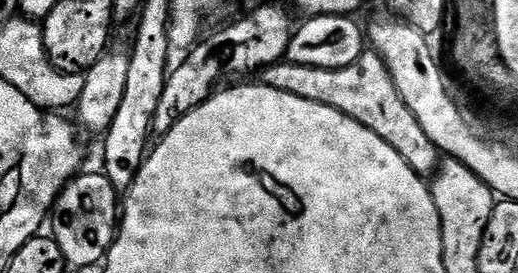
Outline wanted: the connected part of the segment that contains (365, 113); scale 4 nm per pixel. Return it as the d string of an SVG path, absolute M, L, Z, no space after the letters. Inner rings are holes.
M372 50L362 51L354 64L346 68L316 68L282 62L264 69L263 83L269 88L295 94L295 98L307 98L307 102L319 102L339 110L367 130L379 134L387 146L391 146L415 174L429 178L439 167L437 147L423 134L423 126L411 114L407 102L399 94L391 74L381 57ZM438 159L438 160L437 160Z

